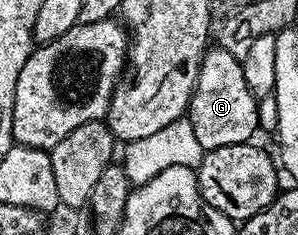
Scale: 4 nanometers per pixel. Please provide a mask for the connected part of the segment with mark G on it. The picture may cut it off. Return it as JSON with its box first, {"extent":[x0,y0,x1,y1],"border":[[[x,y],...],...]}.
{"extent":[187,46,259,152],"border":[[[220,46],[210,47],[201,59],[187,109],[187,118],[191,122],[191,130],[195,130],[199,146],[210,152],[223,146],[250,143],[254,139],[253,131],[257,132],[259,128],[257,102],[258,97],[247,86],[247,78],[243,78],[241,61]]]}

